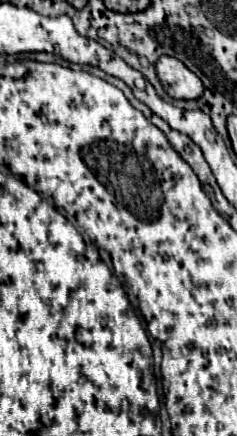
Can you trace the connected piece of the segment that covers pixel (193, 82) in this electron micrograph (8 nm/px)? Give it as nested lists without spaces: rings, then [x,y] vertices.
[[[160,57],[156,63],[158,77],[166,89],[166,93],[174,99],[198,99],[204,93],[202,81],[178,59]]]

